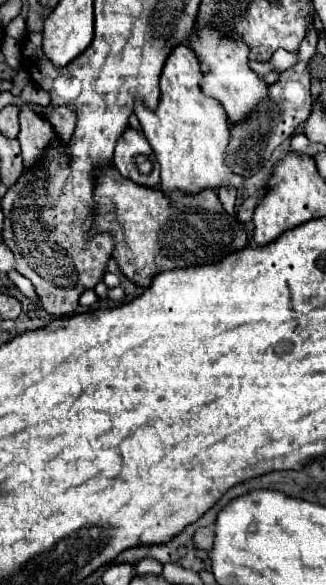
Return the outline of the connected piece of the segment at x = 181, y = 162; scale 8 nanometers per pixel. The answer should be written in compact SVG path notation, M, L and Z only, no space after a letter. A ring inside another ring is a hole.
M178 44L160 76L160 102L156 110L148 110L142 100L136 100L136 116L142 118L142 132L146 134L158 164L160 164L160 188L168 194L172 190L184 192L200 192L204 188L218 190L222 184L230 184L240 188L244 178L238 174L230 174L230 168L224 164L226 144L230 138L228 118L222 110L222 104L210 96L204 96L200 90L200 62L194 52Z

